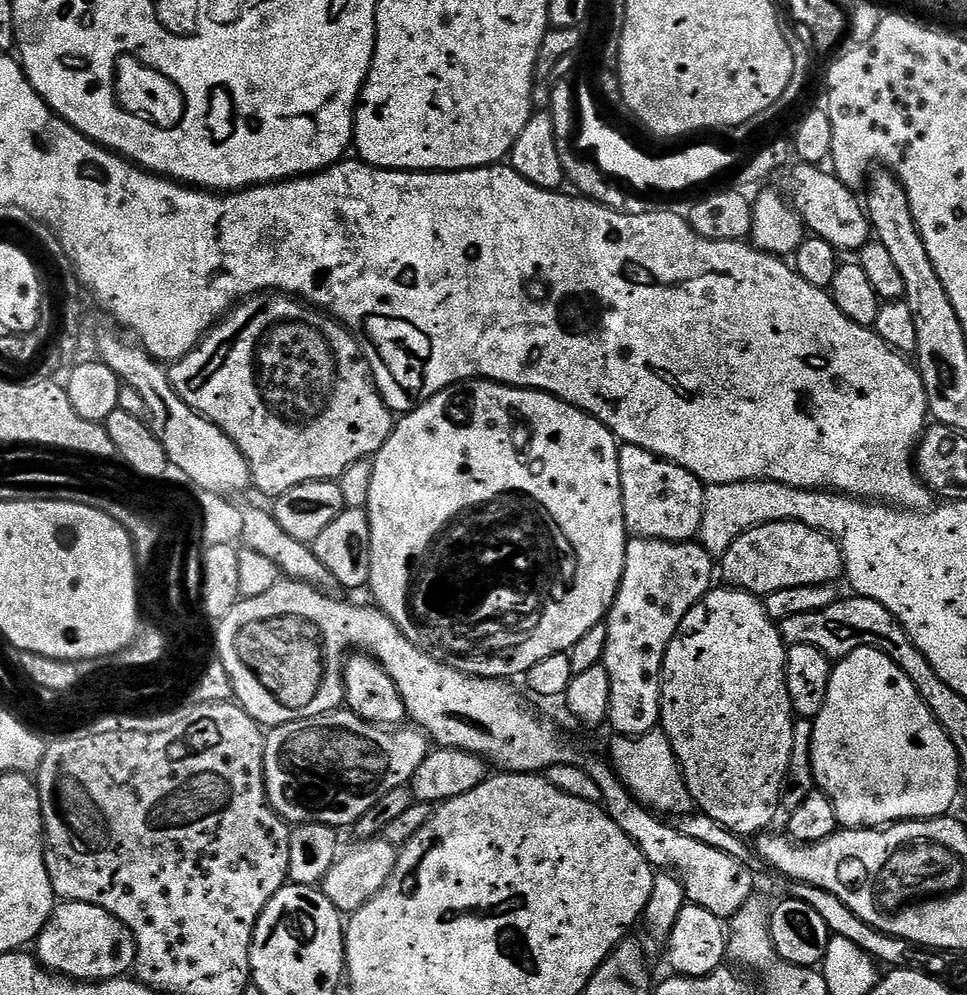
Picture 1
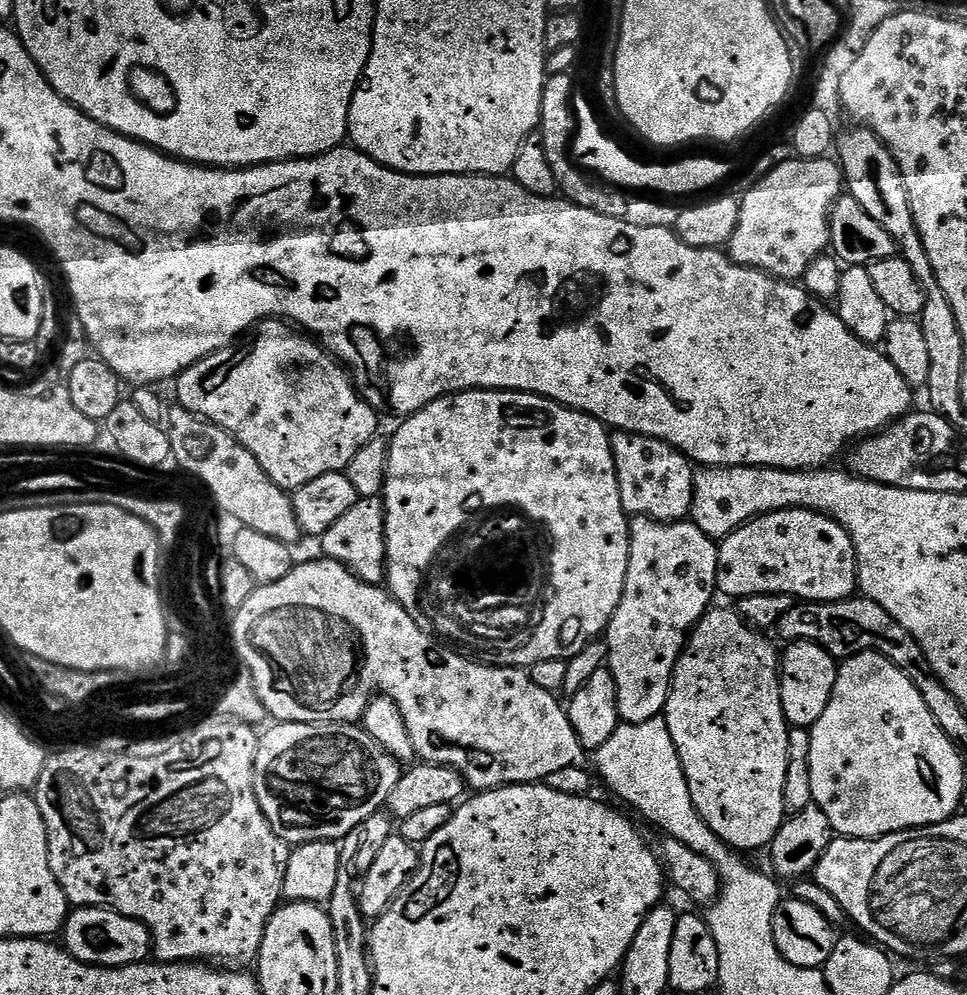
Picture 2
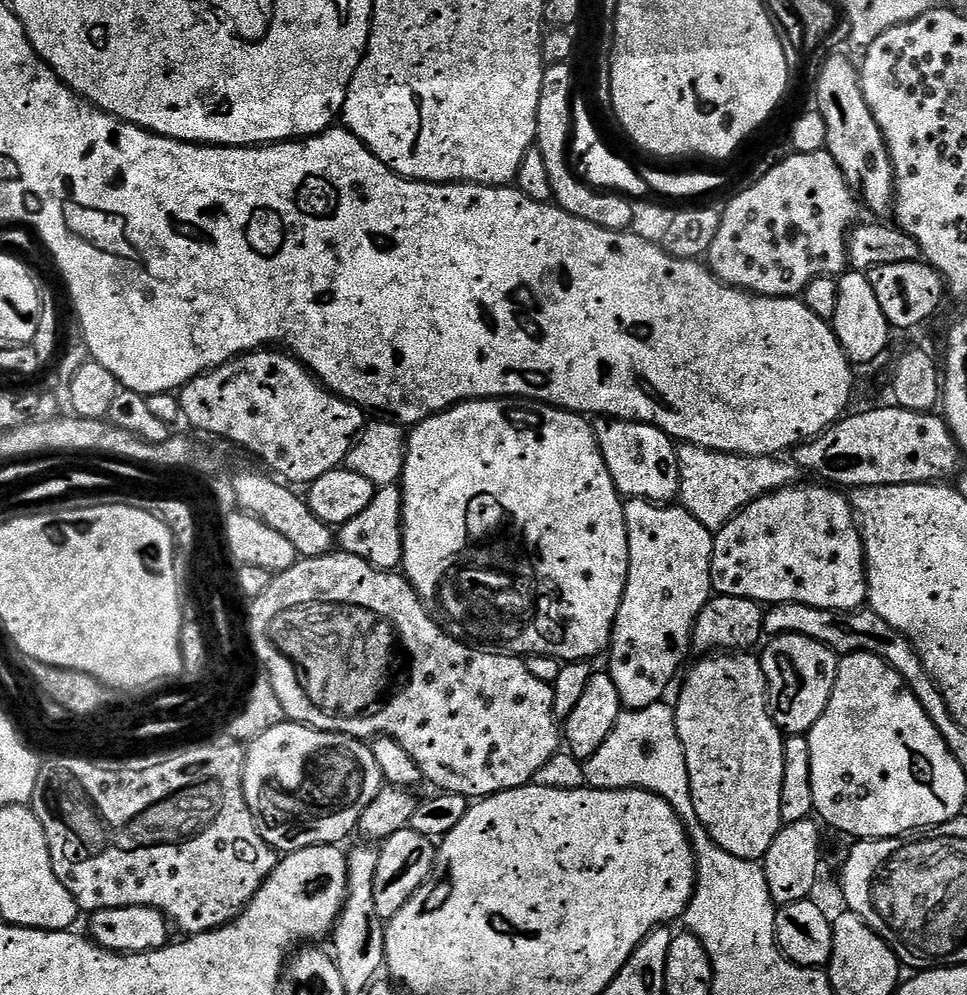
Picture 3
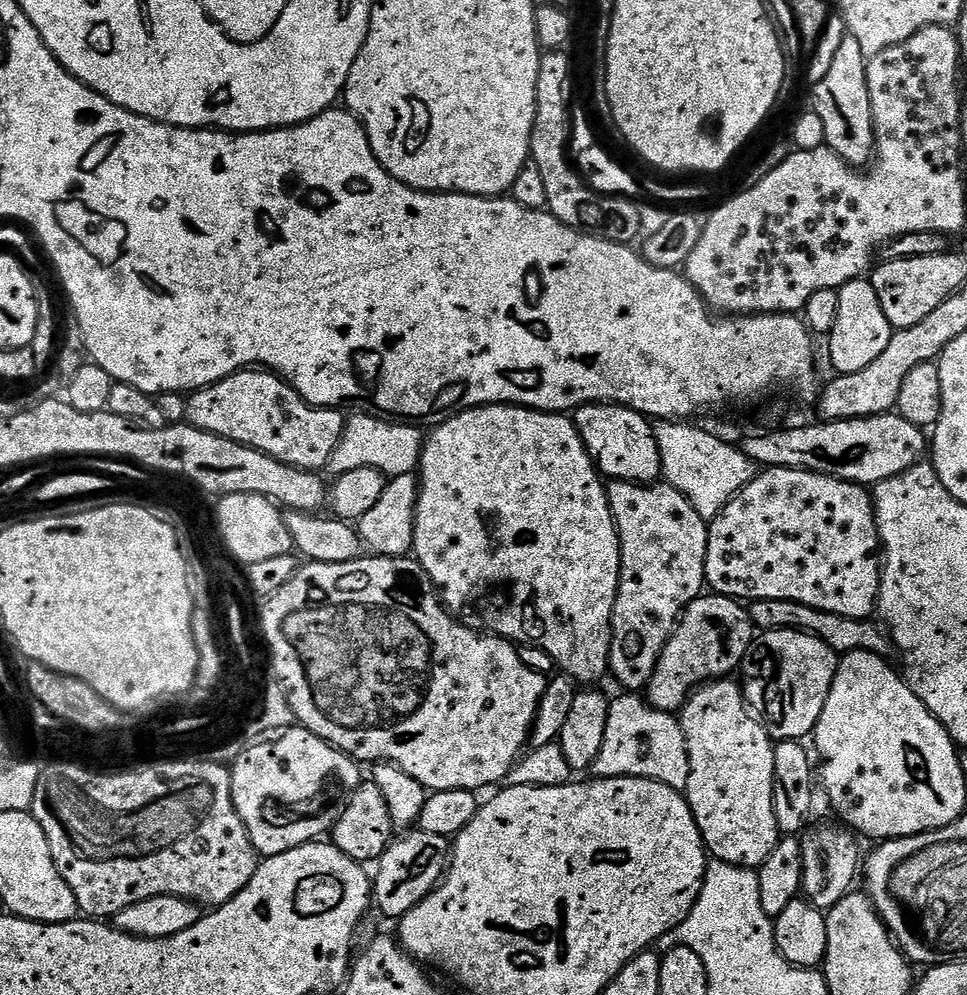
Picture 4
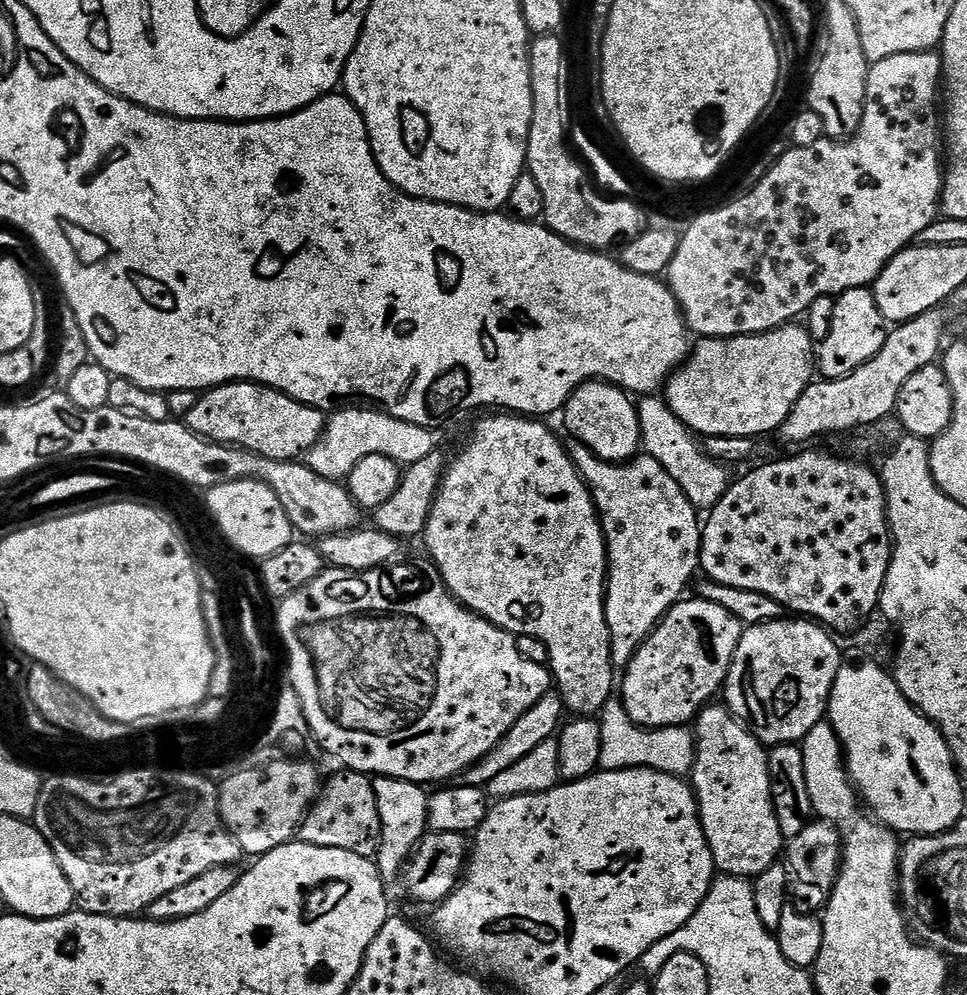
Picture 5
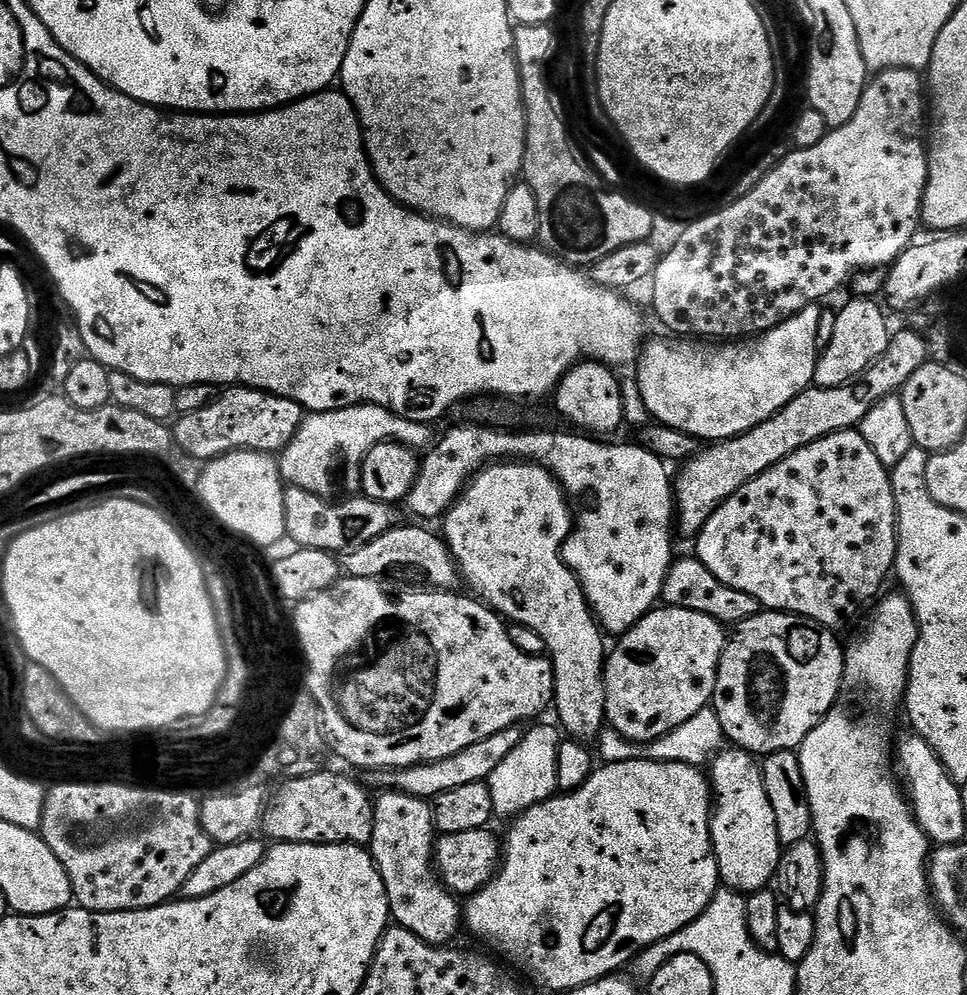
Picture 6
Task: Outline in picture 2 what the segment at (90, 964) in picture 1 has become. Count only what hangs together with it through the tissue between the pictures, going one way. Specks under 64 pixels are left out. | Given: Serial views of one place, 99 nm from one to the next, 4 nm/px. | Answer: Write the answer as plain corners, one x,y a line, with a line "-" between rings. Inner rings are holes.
73,907
64,922
63,936
63,947
68,949
71,956
78,958
84,964
93,964
99,968
121,968
127,964
142,964
149,959
152,952
152,935
148,933
148,927
134,918
113,912
110,908

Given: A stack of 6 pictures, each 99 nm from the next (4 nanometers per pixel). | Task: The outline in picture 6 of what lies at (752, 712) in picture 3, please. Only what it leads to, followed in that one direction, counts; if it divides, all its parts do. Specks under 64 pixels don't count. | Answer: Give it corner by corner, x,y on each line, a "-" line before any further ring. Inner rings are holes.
728,746
712,757
711,768
710,787
714,797
710,817
712,854
718,862
721,885
741,894
763,892
773,883
782,845
774,822
774,809
770,807
770,798
766,798
761,765
753,753

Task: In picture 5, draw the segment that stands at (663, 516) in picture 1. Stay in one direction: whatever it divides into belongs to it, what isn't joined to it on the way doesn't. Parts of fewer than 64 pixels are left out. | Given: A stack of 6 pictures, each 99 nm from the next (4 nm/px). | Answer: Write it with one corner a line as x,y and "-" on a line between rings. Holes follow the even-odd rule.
590,380
574,390
562,409
564,428
575,443
585,444
599,460
627,462
641,451
640,419
633,397
622,388

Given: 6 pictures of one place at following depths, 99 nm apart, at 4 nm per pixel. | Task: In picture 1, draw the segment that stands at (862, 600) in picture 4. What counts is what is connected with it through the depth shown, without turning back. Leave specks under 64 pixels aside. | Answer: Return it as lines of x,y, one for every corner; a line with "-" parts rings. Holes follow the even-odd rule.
797,520
770,522
754,530
746,530
725,550
722,557
724,576
733,588
766,598
774,590
786,586
818,586
836,584
844,576
844,556
832,537

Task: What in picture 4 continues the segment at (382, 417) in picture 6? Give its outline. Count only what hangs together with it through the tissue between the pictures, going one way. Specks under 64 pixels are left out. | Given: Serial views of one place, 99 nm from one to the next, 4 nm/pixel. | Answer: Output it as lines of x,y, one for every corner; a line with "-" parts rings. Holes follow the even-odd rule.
352,414
347,417
344,433
330,458
327,471
333,477
350,470
373,468
385,477
413,474
420,467
420,455
424,452
425,433
414,424
397,424
376,414

